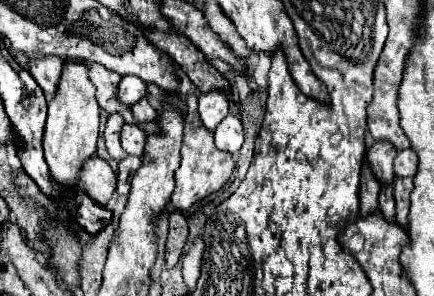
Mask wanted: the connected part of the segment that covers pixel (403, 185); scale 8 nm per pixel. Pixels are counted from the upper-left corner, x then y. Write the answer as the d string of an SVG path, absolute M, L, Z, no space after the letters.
M412 177L394 179L394 201L396 201L396 223L408 229L408 211L410 211L410 193L414 189Z

